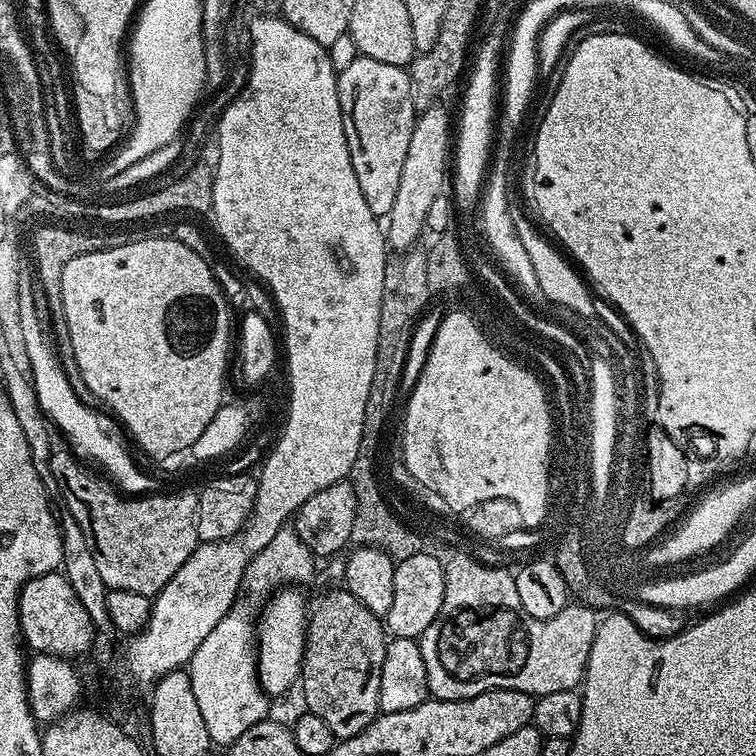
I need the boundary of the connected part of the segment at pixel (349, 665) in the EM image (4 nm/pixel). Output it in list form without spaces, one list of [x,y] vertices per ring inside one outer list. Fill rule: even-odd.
[[[346,590],[325,591],[314,604],[308,617],[308,636],[304,640],[304,657],[300,663],[298,688],[304,691],[303,707],[318,714],[335,734],[337,741],[349,740],[369,728],[380,712],[382,662],[386,658],[388,640],[381,617],[375,616],[354,594]]]

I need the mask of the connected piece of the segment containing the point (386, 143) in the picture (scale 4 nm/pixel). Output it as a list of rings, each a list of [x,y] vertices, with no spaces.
[[[357,55],[346,70],[338,73],[336,89],[354,178],[358,178],[366,206],[376,217],[387,217],[394,206],[394,198],[398,198],[398,182],[418,115],[410,98],[410,78],[403,68]]]

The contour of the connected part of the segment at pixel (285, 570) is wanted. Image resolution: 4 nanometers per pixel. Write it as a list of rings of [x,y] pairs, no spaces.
[[[285,526],[258,550],[258,554],[248,561],[242,585],[244,593],[237,596],[231,610],[202,638],[202,646],[194,650],[186,665],[190,686],[194,686],[194,698],[198,701],[198,711],[202,722],[206,722],[206,734],[213,745],[227,746],[242,738],[250,726],[269,715],[269,697],[260,686],[258,660],[254,655],[254,625],[258,613],[266,601],[277,590],[285,586],[303,585],[303,580],[311,581],[314,575],[312,551],[302,542],[295,527]]]

